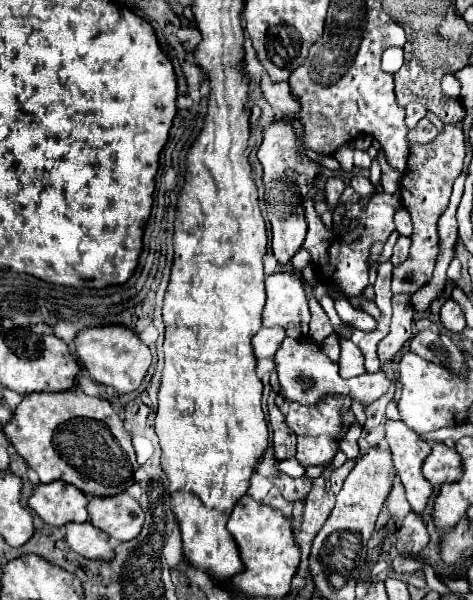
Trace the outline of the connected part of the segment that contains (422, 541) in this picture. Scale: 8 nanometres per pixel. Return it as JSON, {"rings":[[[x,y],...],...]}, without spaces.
{"rings":[[[410,512],[402,524],[398,526],[396,538],[394,538],[394,546],[398,550],[398,554],[402,556],[414,556],[418,554],[424,546],[428,544],[428,530],[422,524],[420,516]]]}

